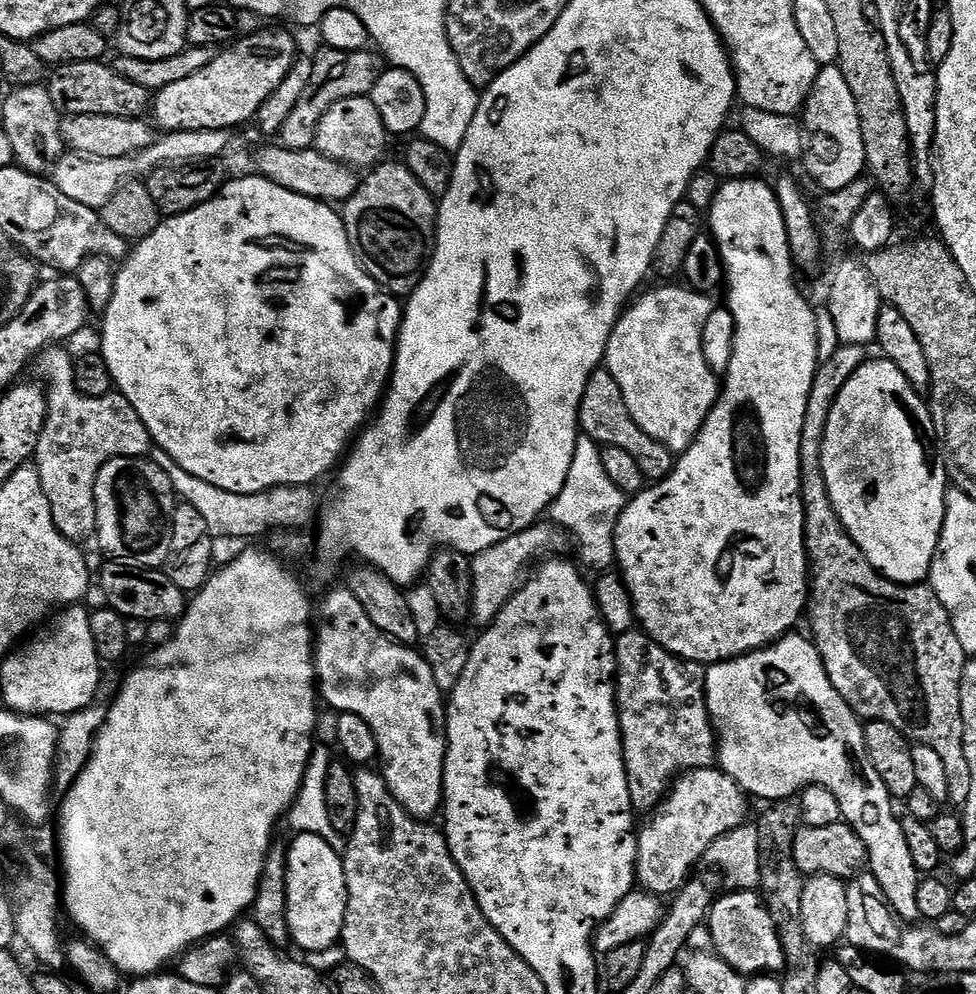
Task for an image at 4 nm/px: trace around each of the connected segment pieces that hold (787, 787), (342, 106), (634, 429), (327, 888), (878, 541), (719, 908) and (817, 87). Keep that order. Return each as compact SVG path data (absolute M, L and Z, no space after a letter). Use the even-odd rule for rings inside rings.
M796 635L782 636L776 643L767 644L766 647L748 652L744 656L735 656L732 660L723 660L720 664L707 665L706 706L708 707L712 726L716 733L718 767L727 776L734 778L734 782L745 794L752 798L757 796L758 799L764 800L763 802L787 800L795 797L801 790L809 788L811 784L826 786L826 790L830 790L830 794L834 794L834 798L838 798L838 806L842 806L843 823L849 824L858 834L858 838L862 838L862 842L868 851L867 871L876 879L878 886L882 886L882 894L887 898L888 905L904 920L909 922L919 921L918 886L920 885L922 874L914 866L914 857L910 854L910 846L906 842L906 834L904 833L901 817L899 815L896 817L896 812L892 809L894 807L893 798L886 790L886 786L882 786L882 778L878 778L878 770L874 770L874 766L870 762L870 754L866 750L864 724L860 717L856 715L856 711L846 702L846 698L842 698L842 694L838 694L838 690L834 690L834 682L830 682L830 678L826 674L820 652L815 644L812 643L807 635Z
M371 95L342 98L342 102L334 102L316 127L316 151L326 154L334 162L346 165L347 168L368 170L385 159L384 147L390 141L390 133L378 115Z
M601 366L596 369L595 374L586 382L586 390L582 394L580 403L580 426L579 431L588 436L605 448L617 448L618 450L627 450L634 457L634 462L638 462L645 481L655 482L664 480L673 470L674 453L662 442L650 438L638 422L630 414L626 402L622 398L622 390L618 390L618 382L608 373L607 367Z
M299 833L296 841L288 848L288 931L287 935L298 947L309 954L314 951L323 952L327 948L341 943L340 935L346 918L348 905L348 887L344 873L344 861L341 853L330 850L330 846L314 834Z
M865 359L854 378L842 386L826 422L822 470L830 490L830 502L842 526L868 561L896 584L927 581L944 525L944 499L949 493L950 477L934 439L932 413L928 411L925 397L912 387L894 362Z
M732 890L727 894L729 896L721 895L713 903L706 921L712 936L711 945L717 955L745 978L783 973L786 967L784 947L763 895L756 890L751 892Z
M839 66L821 67L802 109L802 127L806 133L804 164L825 193L842 190L865 175L858 106L854 106L854 94L850 94L850 86Z

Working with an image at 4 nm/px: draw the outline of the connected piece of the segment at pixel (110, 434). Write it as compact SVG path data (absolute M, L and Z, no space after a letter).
M64 346L46 348L34 361L34 369L36 368L37 374L41 376L37 377L46 385L48 394L48 416L44 420L42 438L36 447L34 467L38 470L38 478L42 482L42 490L50 504L50 514L56 529L73 542L91 541L96 535L94 486L98 478L98 470L102 470L106 462L119 456L147 457L148 448L153 447L153 442L152 435L146 430L142 418L138 418L138 410L130 406L125 396L109 394L102 398L90 398L83 396L76 389L74 356L66 349L67 347Z

